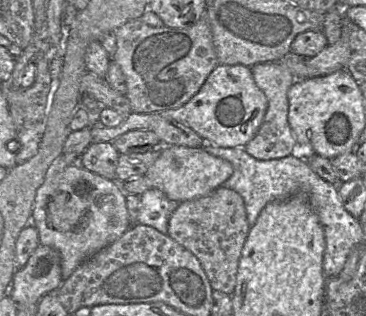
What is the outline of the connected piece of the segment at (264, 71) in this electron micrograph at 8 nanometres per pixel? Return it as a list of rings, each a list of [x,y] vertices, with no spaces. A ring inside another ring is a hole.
[[[278,61],[262,62],[251,67],[256,85],[266,95],[268,106],[255,137],[245,145],[245,151],[259,160],[283,158],[291,154],[296,139],[288,120],[288,90],[295,82],[292,72]]]

